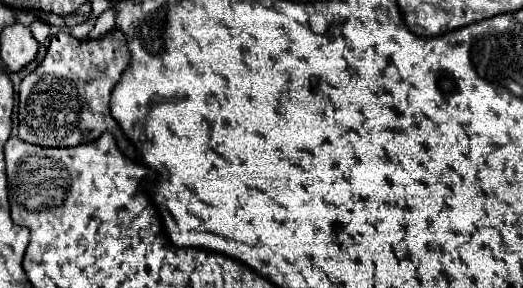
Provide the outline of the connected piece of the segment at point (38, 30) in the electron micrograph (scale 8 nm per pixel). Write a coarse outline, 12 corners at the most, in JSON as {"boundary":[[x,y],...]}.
{"boundary":[[35,20],[31,34],[43,44],[51,26]]}

